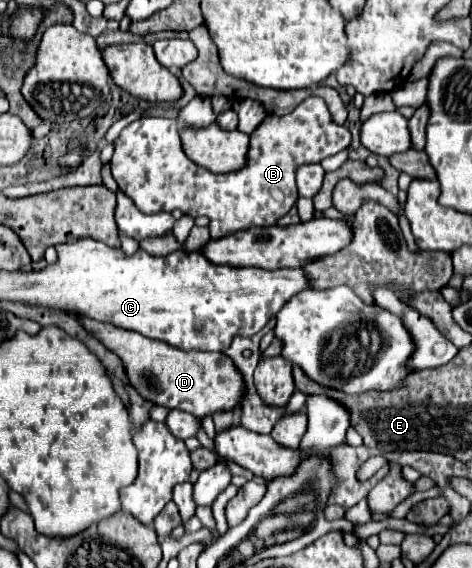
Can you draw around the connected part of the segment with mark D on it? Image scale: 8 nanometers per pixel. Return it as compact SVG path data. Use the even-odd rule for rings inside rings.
M78 318L78 322L122 360L130 386L134 386L134 390L144 400L150 400L156 406L178 408L196 418L204 418L206 414L224 412L242 402L244 380L234 362L222 352L182 352L178 348L170 348L170 344L162 344L160 340L150 340L138 332L114 328L114 324L82 318Z

